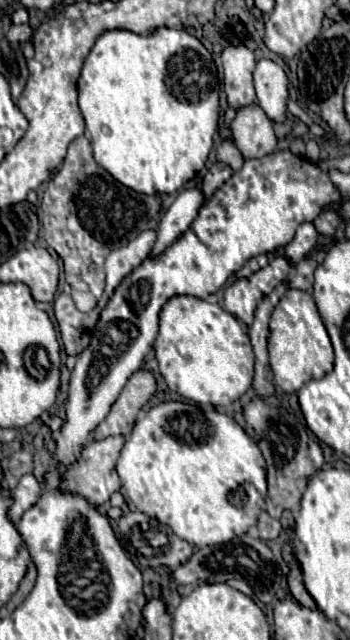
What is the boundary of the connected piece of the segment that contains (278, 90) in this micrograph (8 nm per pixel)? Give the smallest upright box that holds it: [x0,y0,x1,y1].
[254,59,288,121]

